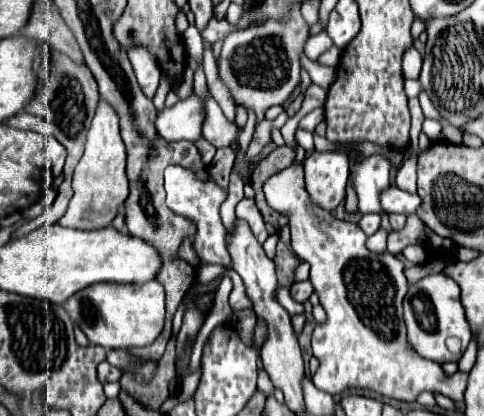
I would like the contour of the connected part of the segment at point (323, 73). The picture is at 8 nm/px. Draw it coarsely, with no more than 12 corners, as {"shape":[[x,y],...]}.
{"shape":[[305,56],[301,66],[313,84],[329,90],[337,68],[321,66]]}

